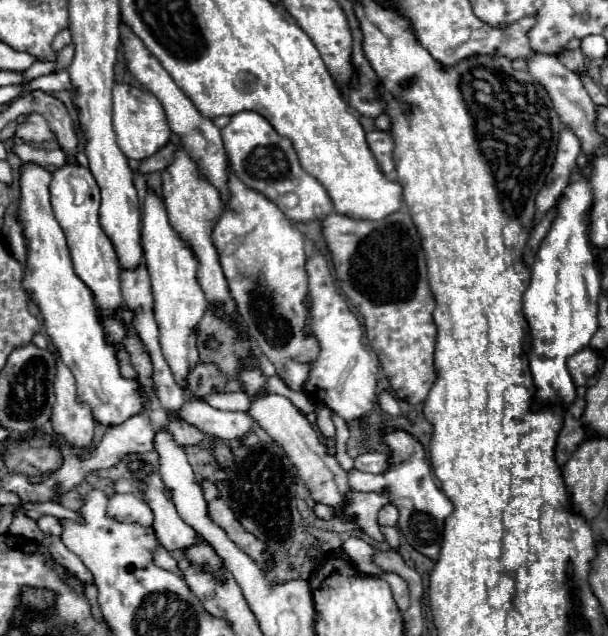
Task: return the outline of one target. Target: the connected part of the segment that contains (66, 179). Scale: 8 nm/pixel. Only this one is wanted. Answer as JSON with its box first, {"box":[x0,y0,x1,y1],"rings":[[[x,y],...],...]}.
{"box":[48,163,138,379],"rings":[[[66,163],[62,167],[48,167],[48,169],[52,173],[50,201],[52,201],[54,217],[66,235],[68,251],[70,251],[70,257],[74,263],[74,271],[94,295],[94,305],[98,311],[98,319],[104,327],[106,343],[116,347],[116,357],[120,363],[122,377],[136,379],[138,373],[134,371],[134,365],[130,363],[130,353],[124,349],[124,339],[128,335],[128,327],[116,317],[116,311],[124,307],[122,293],[120,293],[120,265],[118,265],[118,257],[114,253],[110,239],[106,237],[106,233],[102,231],[102,227],[98,223],[100,189],[98,189],[92,173],[86,167]]]}

